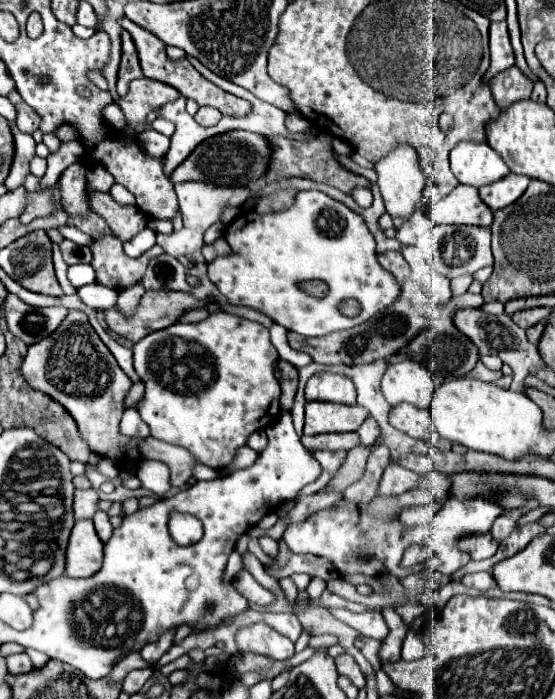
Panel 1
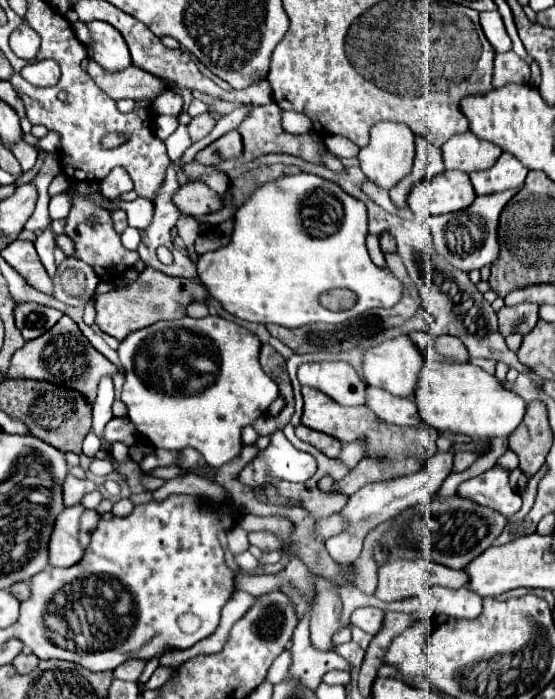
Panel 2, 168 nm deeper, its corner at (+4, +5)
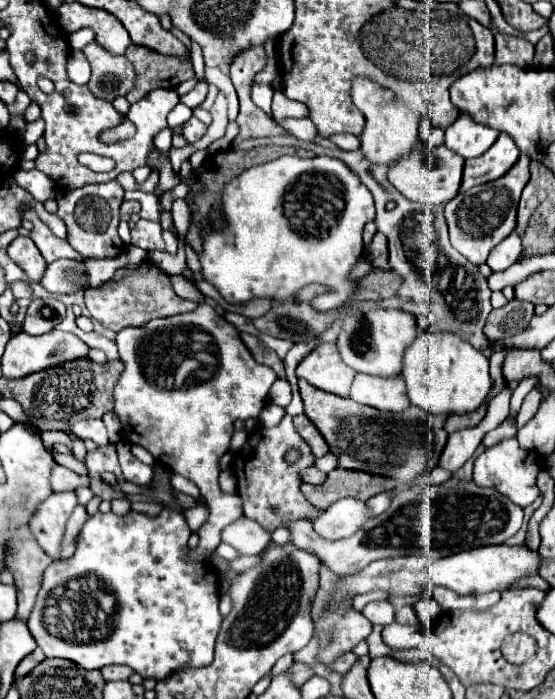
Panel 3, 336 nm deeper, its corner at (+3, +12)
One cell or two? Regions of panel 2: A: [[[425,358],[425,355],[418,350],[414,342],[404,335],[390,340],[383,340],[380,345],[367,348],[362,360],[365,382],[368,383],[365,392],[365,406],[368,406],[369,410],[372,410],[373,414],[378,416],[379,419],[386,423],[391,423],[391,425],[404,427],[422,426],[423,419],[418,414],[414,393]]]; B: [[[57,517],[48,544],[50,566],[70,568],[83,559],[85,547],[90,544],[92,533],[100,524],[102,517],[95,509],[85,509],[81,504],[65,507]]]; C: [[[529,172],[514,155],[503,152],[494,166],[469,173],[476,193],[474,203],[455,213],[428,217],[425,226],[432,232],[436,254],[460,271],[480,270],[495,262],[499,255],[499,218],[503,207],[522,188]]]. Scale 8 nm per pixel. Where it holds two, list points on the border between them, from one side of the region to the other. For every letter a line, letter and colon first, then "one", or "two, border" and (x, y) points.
A: two, border (368, 386), (383, 388), (392, 394), (402, 397), (413, 397)
B: two, border (85, 509), (80, 516), (78, 531), (79, 542), (84, 548)
C: two, border (518, 189), (513, 187), (493, 194), (477, 196)

